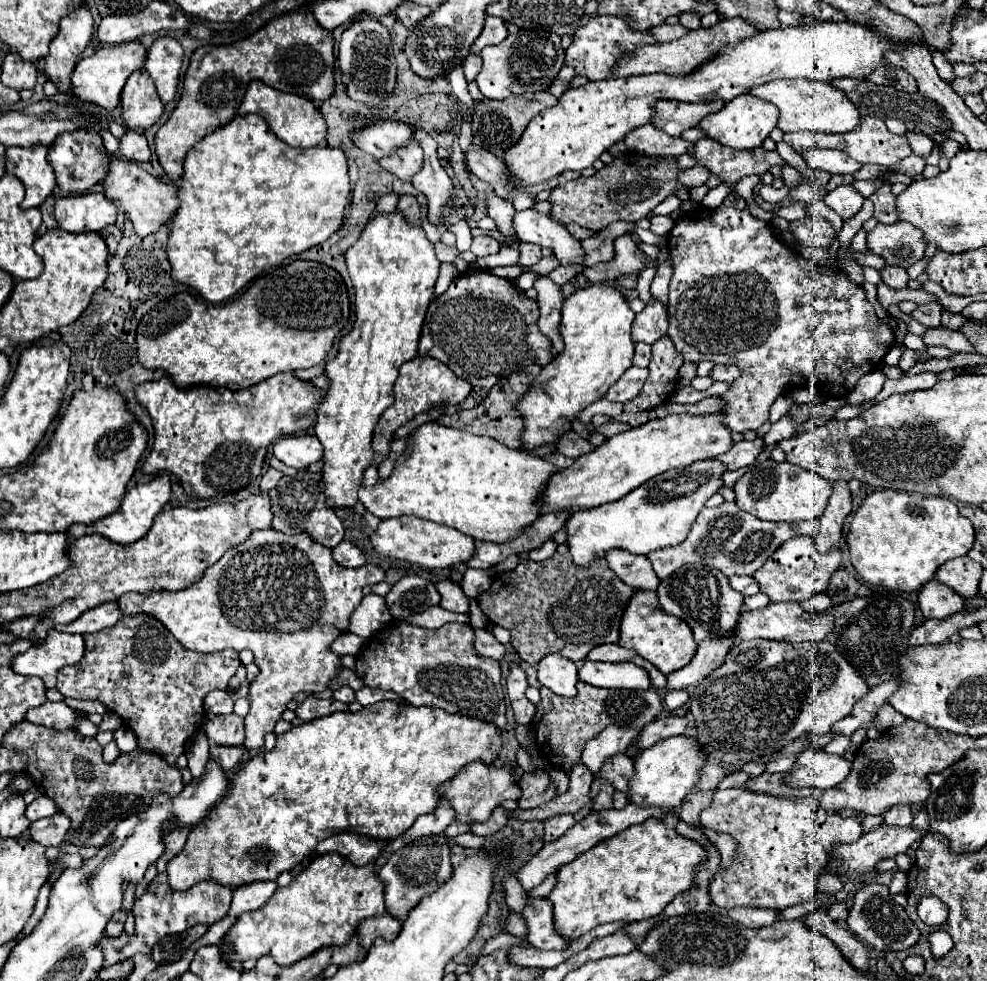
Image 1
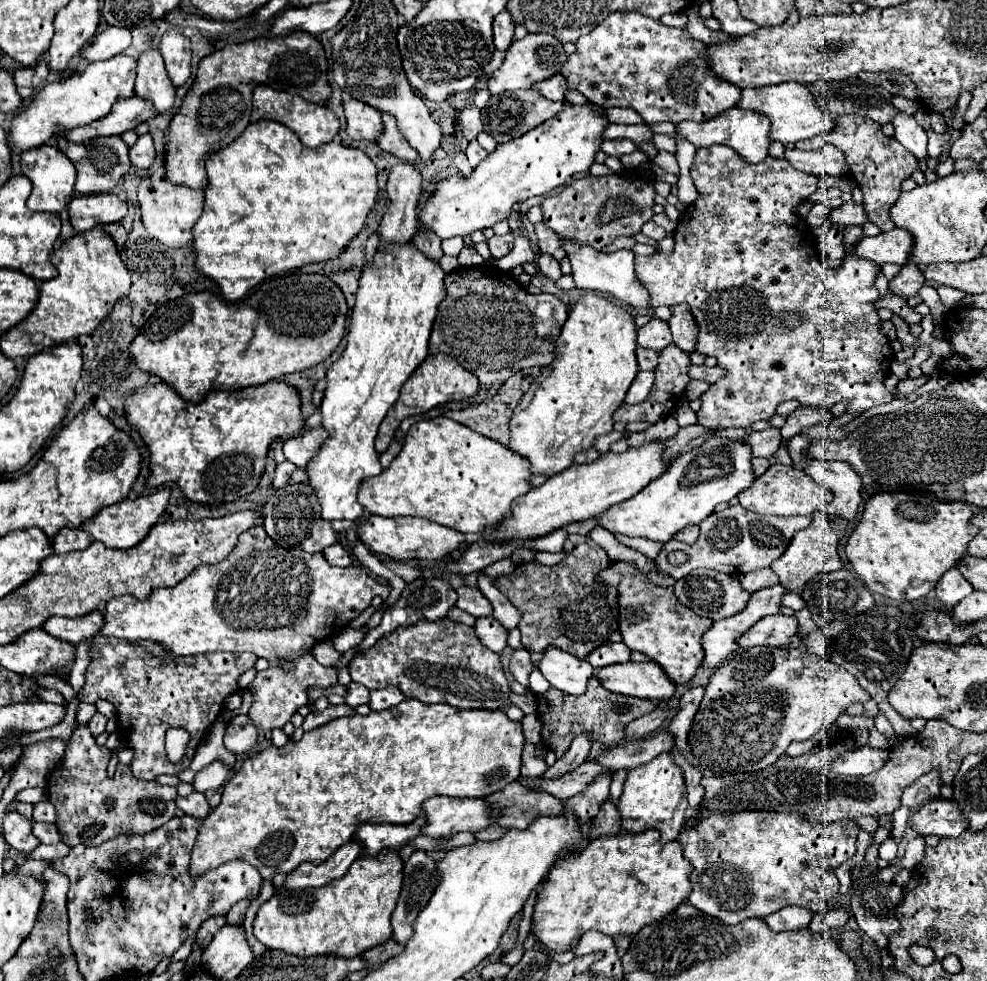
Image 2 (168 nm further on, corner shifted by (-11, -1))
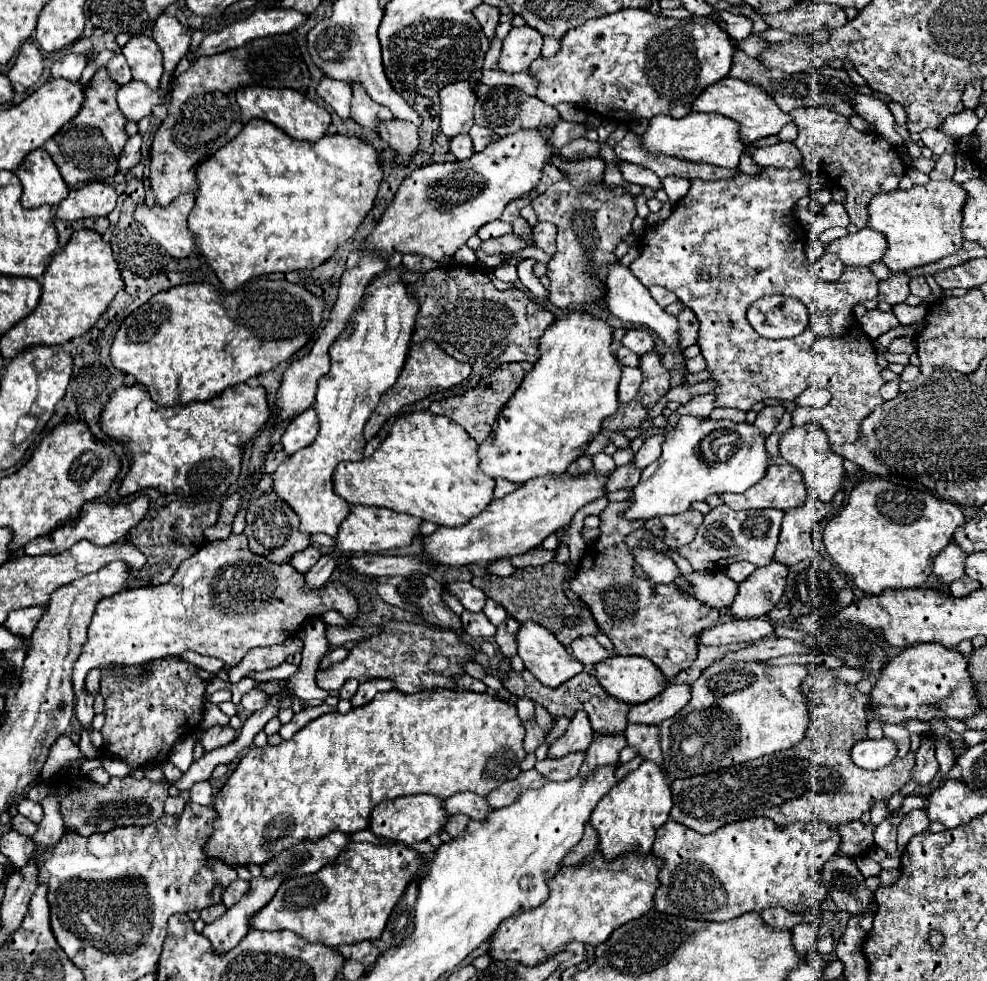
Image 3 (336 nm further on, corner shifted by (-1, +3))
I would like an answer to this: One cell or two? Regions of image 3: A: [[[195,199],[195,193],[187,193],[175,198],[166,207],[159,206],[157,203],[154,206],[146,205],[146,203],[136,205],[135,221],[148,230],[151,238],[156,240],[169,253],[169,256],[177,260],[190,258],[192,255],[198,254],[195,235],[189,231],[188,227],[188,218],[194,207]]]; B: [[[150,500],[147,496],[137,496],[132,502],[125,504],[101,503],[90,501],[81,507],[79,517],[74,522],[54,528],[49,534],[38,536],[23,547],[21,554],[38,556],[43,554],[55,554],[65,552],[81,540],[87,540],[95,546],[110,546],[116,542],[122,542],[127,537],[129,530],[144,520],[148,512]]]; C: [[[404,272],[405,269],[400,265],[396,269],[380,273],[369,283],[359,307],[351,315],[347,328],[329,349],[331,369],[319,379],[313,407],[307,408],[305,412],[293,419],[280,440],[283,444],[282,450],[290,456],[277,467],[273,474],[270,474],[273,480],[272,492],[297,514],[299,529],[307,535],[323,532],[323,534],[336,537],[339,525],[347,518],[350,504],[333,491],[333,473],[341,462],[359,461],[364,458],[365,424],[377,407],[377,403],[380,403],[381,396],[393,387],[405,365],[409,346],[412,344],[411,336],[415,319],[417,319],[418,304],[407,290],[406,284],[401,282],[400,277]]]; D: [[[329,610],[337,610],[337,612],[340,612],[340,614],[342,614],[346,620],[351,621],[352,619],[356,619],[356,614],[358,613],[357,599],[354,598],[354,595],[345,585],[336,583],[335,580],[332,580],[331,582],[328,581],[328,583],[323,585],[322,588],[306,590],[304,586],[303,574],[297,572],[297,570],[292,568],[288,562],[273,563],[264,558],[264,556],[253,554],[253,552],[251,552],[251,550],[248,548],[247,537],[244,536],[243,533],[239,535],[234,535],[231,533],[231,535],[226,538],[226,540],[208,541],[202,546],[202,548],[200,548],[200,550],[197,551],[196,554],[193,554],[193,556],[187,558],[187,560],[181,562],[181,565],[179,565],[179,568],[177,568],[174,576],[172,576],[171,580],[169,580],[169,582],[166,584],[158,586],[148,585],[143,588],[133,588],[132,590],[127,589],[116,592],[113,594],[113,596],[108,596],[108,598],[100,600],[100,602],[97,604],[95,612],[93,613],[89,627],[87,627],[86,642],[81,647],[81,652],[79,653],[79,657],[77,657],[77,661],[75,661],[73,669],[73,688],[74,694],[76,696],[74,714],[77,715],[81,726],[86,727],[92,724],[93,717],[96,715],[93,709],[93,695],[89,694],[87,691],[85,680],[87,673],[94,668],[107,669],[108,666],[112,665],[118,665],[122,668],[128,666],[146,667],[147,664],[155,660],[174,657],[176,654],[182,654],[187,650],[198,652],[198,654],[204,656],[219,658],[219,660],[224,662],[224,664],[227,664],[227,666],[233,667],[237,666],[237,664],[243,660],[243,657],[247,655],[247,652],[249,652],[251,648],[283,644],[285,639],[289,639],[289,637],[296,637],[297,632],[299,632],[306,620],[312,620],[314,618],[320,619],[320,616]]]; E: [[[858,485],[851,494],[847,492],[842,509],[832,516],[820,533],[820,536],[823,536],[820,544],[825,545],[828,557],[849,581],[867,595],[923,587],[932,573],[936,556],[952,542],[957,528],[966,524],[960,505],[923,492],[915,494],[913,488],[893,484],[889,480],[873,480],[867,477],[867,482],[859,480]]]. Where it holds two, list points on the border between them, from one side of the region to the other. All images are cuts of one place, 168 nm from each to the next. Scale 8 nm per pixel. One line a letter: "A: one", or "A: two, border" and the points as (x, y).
A: one
B: one
C: two, border (313, 407), (318, 419), (318, 431), (314, 439), (305, 447), (289, 454)
D: one
E: one

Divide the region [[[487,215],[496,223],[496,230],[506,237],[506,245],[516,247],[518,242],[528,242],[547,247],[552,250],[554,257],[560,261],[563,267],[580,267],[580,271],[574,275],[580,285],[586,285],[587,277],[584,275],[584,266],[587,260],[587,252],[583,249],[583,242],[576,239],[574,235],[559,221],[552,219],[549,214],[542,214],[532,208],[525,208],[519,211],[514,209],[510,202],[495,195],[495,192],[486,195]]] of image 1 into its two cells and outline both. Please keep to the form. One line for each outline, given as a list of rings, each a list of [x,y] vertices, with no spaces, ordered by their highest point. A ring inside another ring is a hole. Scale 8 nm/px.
[[[495,192],[486,195],[487,215],[496,223],[496,230],[506,237],[506,245],[516,247],[519,239],[514,229],[513,219],[517,210],[510,202],[495,195]]]
[[[532,208],[521,209],[516,212],[513,219],[514,229],[519,242],[533,243],[541,248],[552,250],[554,257],[563,267],[580,267],[574,275],[580,285],[586,285],[587,277],[584,275],[584,266],[587,252],[583,249],[583,242],[559,221],[552,219],[549,214],[542,214]]]

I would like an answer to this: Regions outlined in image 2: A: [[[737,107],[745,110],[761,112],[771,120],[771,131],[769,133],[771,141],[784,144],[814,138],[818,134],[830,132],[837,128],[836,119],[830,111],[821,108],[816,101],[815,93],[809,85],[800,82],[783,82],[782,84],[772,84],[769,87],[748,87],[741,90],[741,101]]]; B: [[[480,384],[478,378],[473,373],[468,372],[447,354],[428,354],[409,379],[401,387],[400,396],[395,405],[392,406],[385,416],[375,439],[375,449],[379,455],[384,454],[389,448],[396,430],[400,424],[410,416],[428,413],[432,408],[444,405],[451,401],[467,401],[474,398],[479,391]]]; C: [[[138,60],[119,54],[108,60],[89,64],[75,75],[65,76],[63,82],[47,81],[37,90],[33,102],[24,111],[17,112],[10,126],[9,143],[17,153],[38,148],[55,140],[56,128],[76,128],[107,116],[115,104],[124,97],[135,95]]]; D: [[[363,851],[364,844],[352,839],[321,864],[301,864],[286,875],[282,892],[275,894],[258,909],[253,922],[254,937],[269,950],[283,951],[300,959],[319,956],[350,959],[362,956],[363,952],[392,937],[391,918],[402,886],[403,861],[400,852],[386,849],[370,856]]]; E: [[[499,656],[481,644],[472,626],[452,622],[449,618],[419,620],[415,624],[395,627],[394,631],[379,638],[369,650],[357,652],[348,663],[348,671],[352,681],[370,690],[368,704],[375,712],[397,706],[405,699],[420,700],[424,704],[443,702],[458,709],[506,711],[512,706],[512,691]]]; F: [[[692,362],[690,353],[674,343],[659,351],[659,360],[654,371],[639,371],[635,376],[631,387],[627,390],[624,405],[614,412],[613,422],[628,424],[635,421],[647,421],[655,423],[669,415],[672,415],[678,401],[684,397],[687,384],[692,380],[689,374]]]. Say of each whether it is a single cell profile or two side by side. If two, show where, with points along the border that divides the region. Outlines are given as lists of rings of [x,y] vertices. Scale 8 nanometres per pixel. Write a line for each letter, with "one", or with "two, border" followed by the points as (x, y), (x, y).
A: one
B: one
C: one
D: two, border (362, 851), (338, 878), (315, 887), (285, 888)
E: two, border (370, 690), (386, 685), (394, 685), (406, 698)
F: two, border (654, 371), (653, 383), (646, 398), (639, 403), (624, 404)

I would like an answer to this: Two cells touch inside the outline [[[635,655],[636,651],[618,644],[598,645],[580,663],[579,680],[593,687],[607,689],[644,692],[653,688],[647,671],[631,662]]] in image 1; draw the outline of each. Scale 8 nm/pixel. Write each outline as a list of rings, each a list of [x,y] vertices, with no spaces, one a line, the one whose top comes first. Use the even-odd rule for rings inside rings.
[[[603,644],[594,647],[586,660],[594,662],[631,662],[635,657],[636,651],[620,647],[618,644]]]
[[[583,660],[579,665],[579,680],[607,689],[644,690],[653,688],[642,667],[632,662],[594,662]]]

